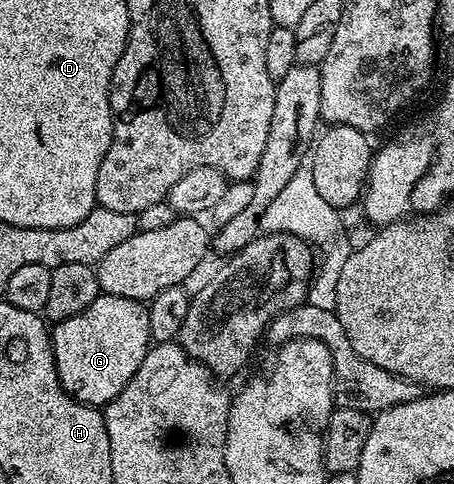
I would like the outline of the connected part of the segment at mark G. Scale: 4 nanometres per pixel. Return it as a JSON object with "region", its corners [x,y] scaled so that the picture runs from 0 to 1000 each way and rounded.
{"region":[[[225,605],[176,651],[159,651],[117,674],[115,711],[123,767],[145,814],[187,837],[231,841],[282,800],[282,783],[300,775],[335,711],[322,630]]]}

